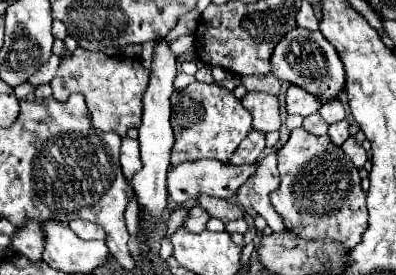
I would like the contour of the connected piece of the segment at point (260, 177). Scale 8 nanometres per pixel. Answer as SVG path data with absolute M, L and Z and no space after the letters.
M277 152L267 154L263 160L257 162L257 170L255 174L249 176L249 180L239 188L237 192L237 200L239 204L247 210L253 208L257 210L267 224L271 226L273 232L281 232L285 230L283 220L279 218L279 214L273 210L271 202L269 202L269 194L273 190L277 190L279 186L279 172L277 172Z

